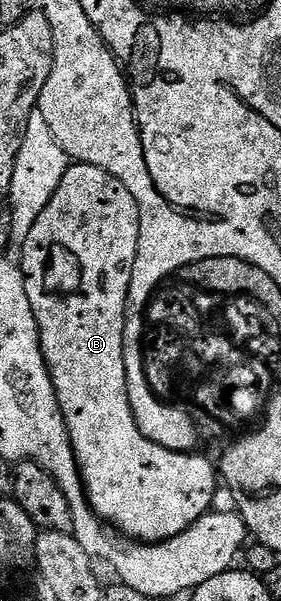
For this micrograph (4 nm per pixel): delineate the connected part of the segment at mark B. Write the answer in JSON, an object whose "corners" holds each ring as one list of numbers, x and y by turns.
{"corners":[[70,163,67,174,63,174,63,182,59,182,59,190,47,202,43,214,33,220,31,230,25,237,19,255,21,273,25,276,27,298,31,302,31,310,35,314,37,331,41,334,41,349,45,355,45,365,49,368,49,377,55,386,57,401,65,419,65,425,71,438,73,453,77,459,77,469,81,472,81,481,85,483,85,495,89,497,89,505,106,524,117,529,122,536,144,542,158,544,161,540,170,540,175,534,187,530,200,516,212,509,212,496,219,487,219,472,209,460,198,454,167,450,155,442,151,442,139,430,135,422,135,414,131,410,131,402,127,394,127,370,123,358,123,330,125,329,125,307,127,306,128,287,131,281,132,266,135,263,136,251,139,250,139,206,135,206,135,198,131,198,131,190,123,186,107,170,99,170,99,166]]}

